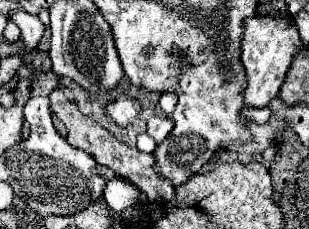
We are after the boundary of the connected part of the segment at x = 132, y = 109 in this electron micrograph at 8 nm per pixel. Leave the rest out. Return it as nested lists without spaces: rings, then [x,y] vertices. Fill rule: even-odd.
[[[121,95],[115,103],[109,103],[107,105],[107,115],[115,121],[115,123],[121,123],[121,125],[127,125],[127,123],[133,123],[137,119],[141,111],[141,105],[127,97],[127,95]]]

